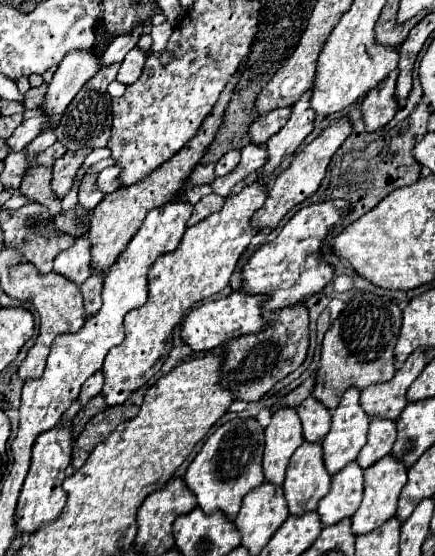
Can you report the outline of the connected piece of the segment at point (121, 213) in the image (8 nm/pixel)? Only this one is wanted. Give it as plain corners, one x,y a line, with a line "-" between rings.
235,73
235,77
231,79
231,83
227,83
227,87
223,89
223,93
221,93
219,101
215,103
213,111
203,121
199,133
177,155
173,155
171,161
167,161
161,167
157,167
151,175
147,175
145,179
141,179
139,183
129,185
129,187
119,187
111,195
105,195
103,201
93,209
91,221
89,221
89,233
87,233
87,237
91,241
91,271
93,273
103,273
105,275
115,265
117,257
127,247
127,243
131,241
131,237
135,235
135,231
139,231
145,215
151,209
161,207
163,203
173,201
173,195
179,191
183,179
189,177
189,173
193,171
193,167
197,165
197,161
203,157
203,151
211,143
217,127
221,125
221,115
223,115
229,99
231,99
231,91
233,91
233,87
235,87
237,81
239,81
239,73

